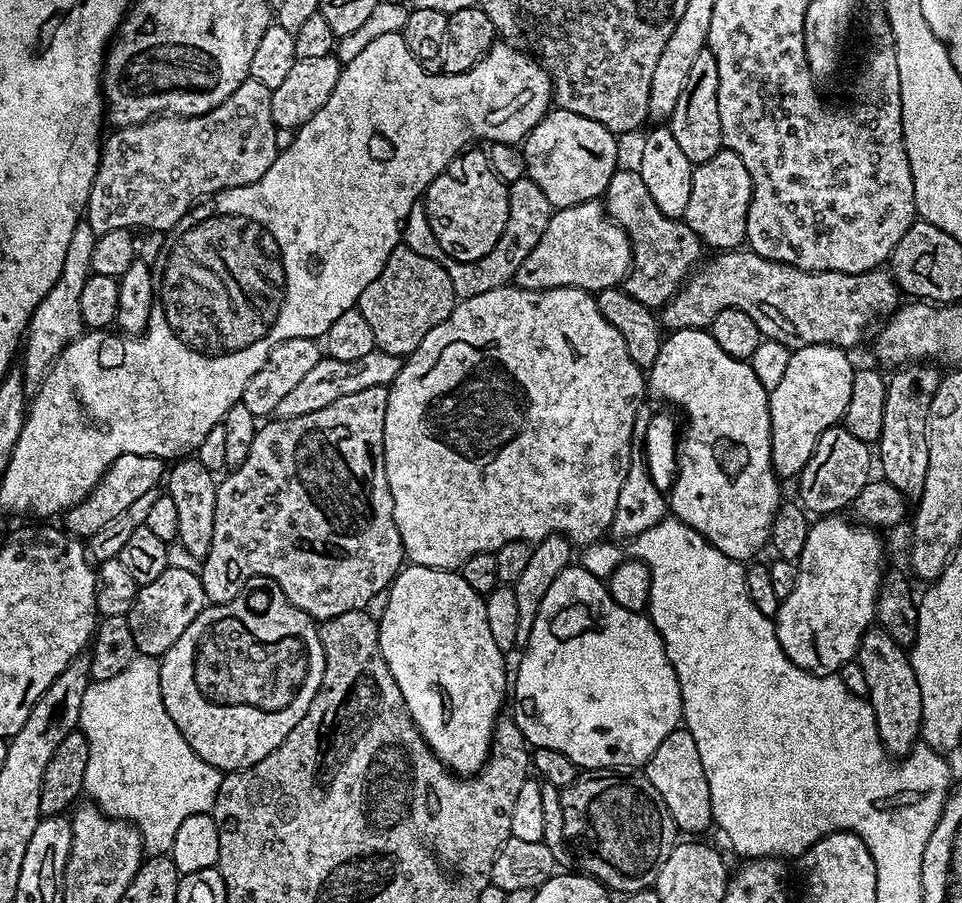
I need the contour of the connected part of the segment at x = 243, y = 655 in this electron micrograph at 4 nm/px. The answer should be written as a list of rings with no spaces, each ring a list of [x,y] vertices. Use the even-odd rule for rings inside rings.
[[[254,576],[230,602],[204,607],[182,638],[164,653],[160,660],[162,702],[182,738],[210,766],[249,768],[280,748],[290,730],[302,722],[322,686],[323,673],[324,647],[317,621],[291,604],[270,578]]]

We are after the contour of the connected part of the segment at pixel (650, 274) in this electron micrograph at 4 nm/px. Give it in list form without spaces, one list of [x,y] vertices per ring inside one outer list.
[[[617,167],[615,174],[610,178],[608,189],[604,191],[602,203],[607,208],[609,216],[627,230],[632,243],[632,269],[624,279],[622,285],[624,291],[630,294],[630,298],[638,298],[638,302],[642,302],[647,308],[653,310],[663,308],[701,263],[705,255],[703,252],[706,252],[705,245],[683,219],[667,216],[662,214],[662,210],[658,210],[654,198],[650,195],[650,190],[646,190],[646,182],[642,182],[642,174],[635,167]]]

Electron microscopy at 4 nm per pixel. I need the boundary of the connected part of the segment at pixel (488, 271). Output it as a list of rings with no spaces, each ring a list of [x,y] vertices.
[[[528,175],[523,176],[518,182],[508,185],[508,199],[510,203],[507,205],[506,230],[502,234],[502,238],[498,238],[498,242],[492,247],[492,252],[483,256],[481,260],[474,262],[449,260],[442,250],[440,240],[434,234],[424,205],[420,202],[413,206],[410,214],[404,220],[403,247],[414,250],[414,254],[422,254],[422,258],[434,258],[439,264],[444,265],[460,300],[469,300],[478,294],[486,294],[486,290],[511,285],[516,279],[518,266],[522,266],[522,262],[526,262],[526,258],[530,258],[530,250],[534,250],[534,246],[538,246],[538,238],[542,238],[554,209],[550,198],[546,198],[546,194],[542,194],[542,186],[538,186],[538,182],[534,182]]]

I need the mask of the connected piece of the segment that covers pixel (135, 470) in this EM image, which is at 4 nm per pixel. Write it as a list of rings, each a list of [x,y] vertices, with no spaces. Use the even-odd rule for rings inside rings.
[[[122,454],[104,472],[103,478],[94,486],[94,490],[82,502],[68,509],[66,528],[77,538],[89,538],[104,526],[109,526],[123,514],[146,491],[157,487],[165,479],[166,464],[158,456],[150,454]]]

